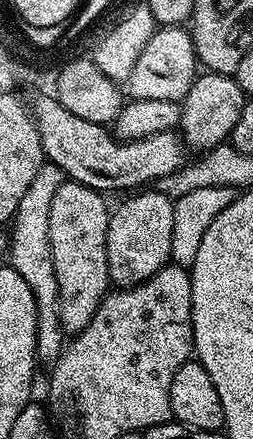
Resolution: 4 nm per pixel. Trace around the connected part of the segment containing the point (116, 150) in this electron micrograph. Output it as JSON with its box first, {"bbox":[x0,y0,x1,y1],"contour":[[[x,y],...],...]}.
{"bbox":[33,95,189,194],"contour":[[[40,95],[38,99],[39,101],[33,104],[33,115],[35,125],[39,127],[41,134],[43,155],[56,168],[63,171],[66,179],[76,180],[79,184],[95,188],[104,194],[123,191],[126,193],[128,190],[137,190],[142,186],[150,185],[154,181],[165,178],[188,163],[189,149],[183,143],[182,135],[178,131],[158,132],[140,140],[121,140],[110,127],[86,121],[84,118],[79,118],[73,114],[72,111],[63,108],[55,96]]]}

